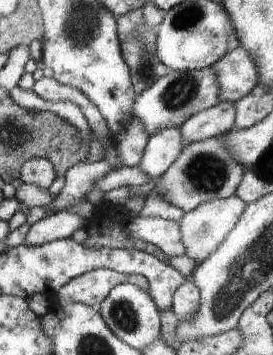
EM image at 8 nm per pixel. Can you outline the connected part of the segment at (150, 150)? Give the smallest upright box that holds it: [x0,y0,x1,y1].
[137,127,183,181]

